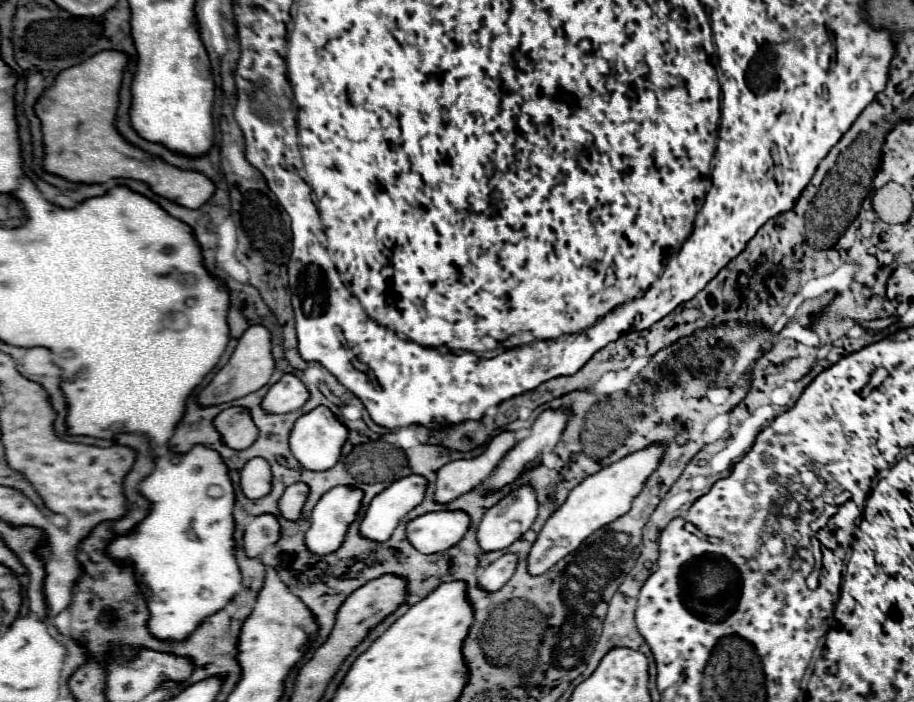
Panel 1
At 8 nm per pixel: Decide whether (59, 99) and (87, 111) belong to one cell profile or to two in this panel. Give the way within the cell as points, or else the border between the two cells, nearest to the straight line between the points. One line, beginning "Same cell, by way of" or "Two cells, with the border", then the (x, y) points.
Same cell, by way of (73, 103)

